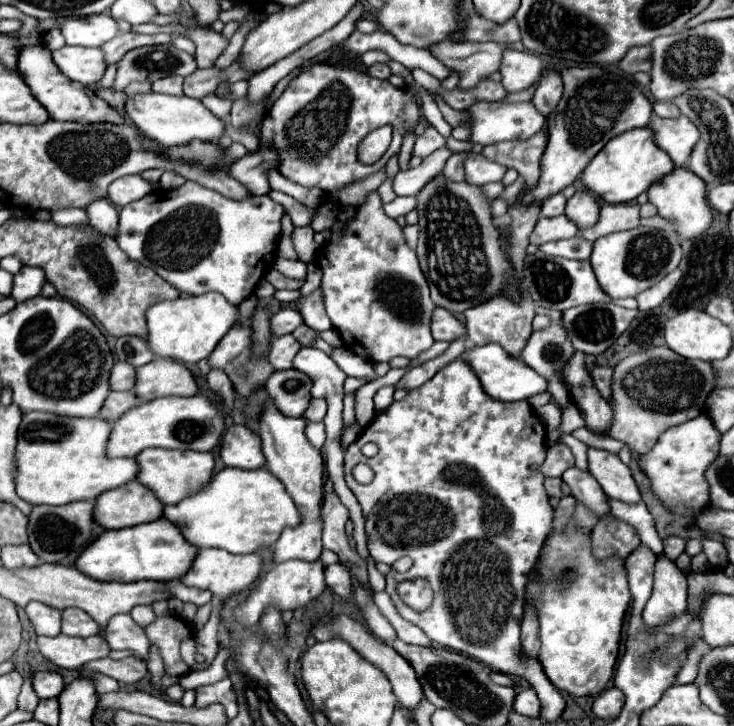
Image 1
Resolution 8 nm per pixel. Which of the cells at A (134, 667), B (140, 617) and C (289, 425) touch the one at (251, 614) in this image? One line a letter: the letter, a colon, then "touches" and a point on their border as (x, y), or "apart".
A: apart
B: apart
C: touches (298, 559)

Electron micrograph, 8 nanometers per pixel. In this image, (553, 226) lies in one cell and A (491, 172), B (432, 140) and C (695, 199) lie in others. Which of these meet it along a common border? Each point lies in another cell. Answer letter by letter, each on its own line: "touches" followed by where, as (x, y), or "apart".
A: apart
B: apart
C: apart

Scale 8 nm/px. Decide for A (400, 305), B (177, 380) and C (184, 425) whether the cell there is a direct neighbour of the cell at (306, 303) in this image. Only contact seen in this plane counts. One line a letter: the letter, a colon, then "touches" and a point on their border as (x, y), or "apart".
A: touches (325, 310)
B: apart
C: apart

